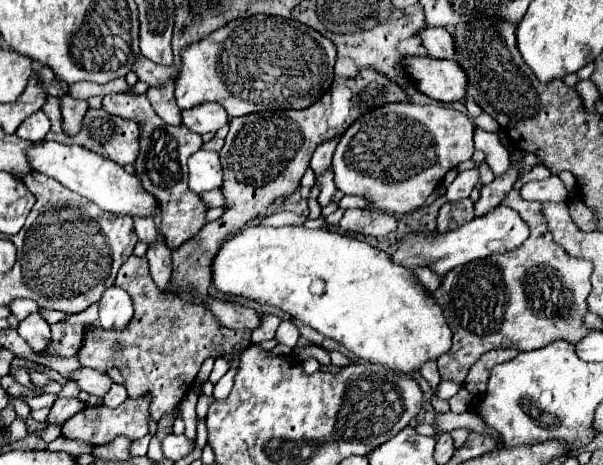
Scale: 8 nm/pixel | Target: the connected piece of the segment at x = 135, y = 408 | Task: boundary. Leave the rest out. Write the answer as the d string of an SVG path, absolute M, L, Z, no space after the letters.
M127 398L121 406L117 408L107 408L107 406L97 406L97 408L85 408L73 418L69 418L63 424L63 436L73 438L73 440L83 440L91 446L101 446L113 442L117 436L125 436L129 440L139 440L145 434L149 434L149 398Z

